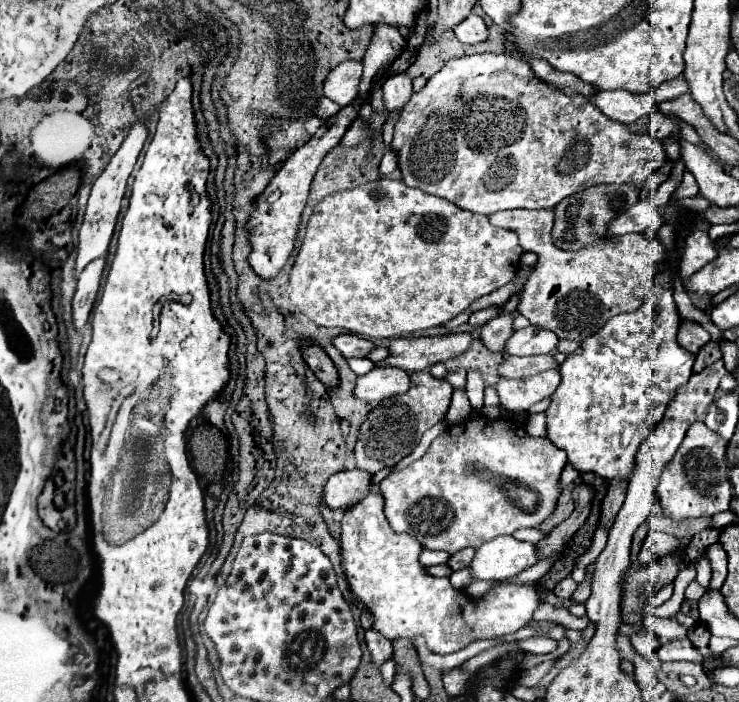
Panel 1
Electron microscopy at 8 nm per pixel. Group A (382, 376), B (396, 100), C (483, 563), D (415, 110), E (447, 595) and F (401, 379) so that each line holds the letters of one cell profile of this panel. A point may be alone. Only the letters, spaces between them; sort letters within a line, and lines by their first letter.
A F
B
C
D
E

